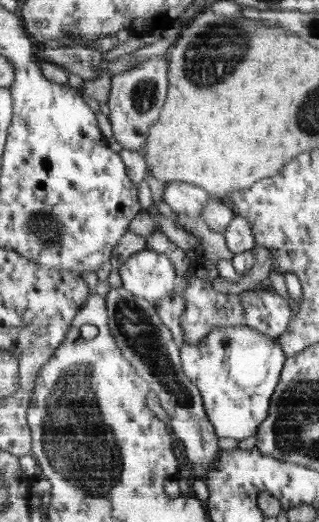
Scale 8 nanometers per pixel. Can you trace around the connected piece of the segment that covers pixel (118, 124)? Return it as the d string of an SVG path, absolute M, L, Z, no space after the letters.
M169 53L153 55L142 59L136 68L111 76L111 88L107 104L109 120L114 139L125 150L140 151L149 140L150 126L161 116L169 95L170 60Z

